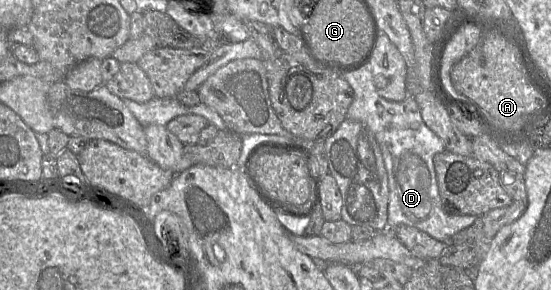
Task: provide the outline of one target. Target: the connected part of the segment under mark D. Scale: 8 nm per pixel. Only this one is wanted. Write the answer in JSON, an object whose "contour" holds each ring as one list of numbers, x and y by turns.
{"contour":[[370,63,342,75,354,92,354,98,346,117,365,125,375,136,382,152,389,185,388,229,392,230,400,224,405,224,413,226,439,241,449,242,454,234,471,226,477,216,451,214,442,205,433,158,435,154,446,148,440,137,426,125,414,97,408,95,403,101,396,102,380,96,373,81]]}

